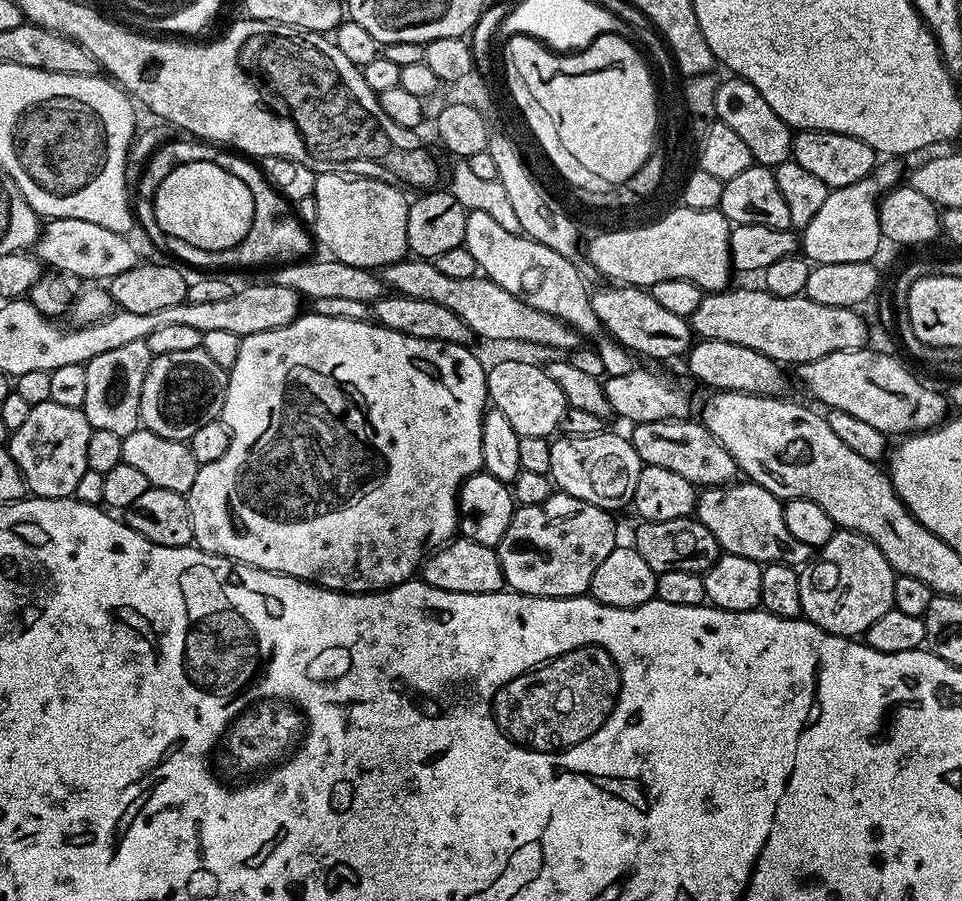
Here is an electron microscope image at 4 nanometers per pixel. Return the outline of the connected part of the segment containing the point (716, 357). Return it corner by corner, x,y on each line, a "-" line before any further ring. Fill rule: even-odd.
697,339
686,353
687,360
689,374
708,390
780,396
788,384
785,369
776,361
766,358
766,354
758,354
758,350
750,350
750,346
734,346
734,342

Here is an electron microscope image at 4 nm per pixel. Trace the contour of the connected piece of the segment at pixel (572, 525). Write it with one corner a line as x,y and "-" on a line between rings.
559,490
553,491
552,495
537,505
519,505
514,518
510,518
506,535
495,548
502,566
505,585
511,591
527,596
549,596
561,600
567,596
585,595
592,587
594,570
602,566
606,554
618,547
616,524
612,521
612,516
613,513
609,509
582,502
582,498
574,498

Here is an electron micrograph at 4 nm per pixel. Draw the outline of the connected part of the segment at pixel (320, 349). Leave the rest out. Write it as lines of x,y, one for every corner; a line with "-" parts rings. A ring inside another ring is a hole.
301,314
296,317
294,322
290,322
281,328
243,337
238,346
238,359
228,372
228,385
226,386
226,398
224,399
222,413
223,422
230,434
230,446
226,446
226,454
222,458
218,458
218,462
200,465
198,478
194,478
194,486
190,486
190,490
186,493
188,509
190,510
190,522
192,523
192,539
195,547
200,548
203,552
210,552
213,556
225,556
227,560
237,560
239,564
249,564
267,572
280,572
284,576
307,580
309,584
317,584
319,588
329,588
331,592
347,592
349,594
385,592
388,588
393,588
403,584
406,580
413,579
417,575
420,565
424,563
426,553
449,543
457,535
460,519
456,509
456,498
460,495
460,487
464,485
466,478
470,478
475,472
481,471
484,467
482,462
482,422
484,421
485,411
490,404
488,398
488,373
486,364
483,364
471,352
472,350
471,347
463,344
438,342
426,338
410,338
406,334
398,334
394,330
383,328
382,325
368,320
326,318
315,314

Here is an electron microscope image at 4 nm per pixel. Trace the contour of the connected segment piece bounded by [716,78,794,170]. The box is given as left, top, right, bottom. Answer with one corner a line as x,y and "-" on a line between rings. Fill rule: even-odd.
739,78
721,79
717,88
716,119
740,135
755,163
775,170
782,162
792,159
793,129
785,120
778,118
778,114
774,114
770,102
766,102
766,98
762,98
750,82

